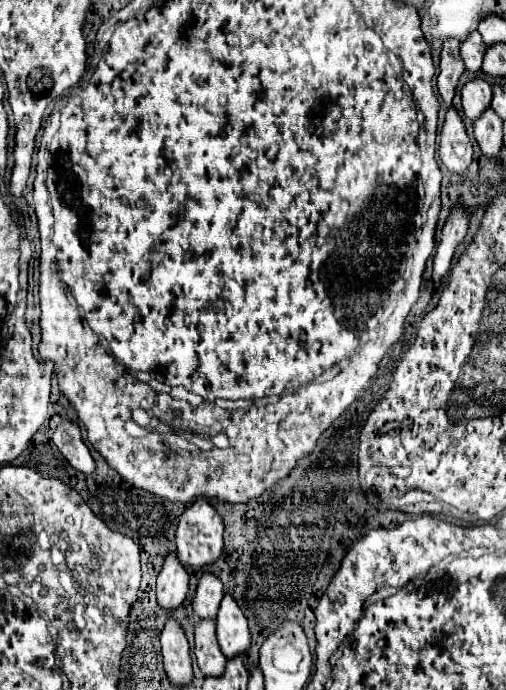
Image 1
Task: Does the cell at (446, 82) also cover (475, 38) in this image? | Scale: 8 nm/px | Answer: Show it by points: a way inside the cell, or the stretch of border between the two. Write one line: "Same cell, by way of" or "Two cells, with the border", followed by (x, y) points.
Two cells, with the border (461, 42), (460, 57), (462, 57), (463, 64), (465, 65), (465, 70)

